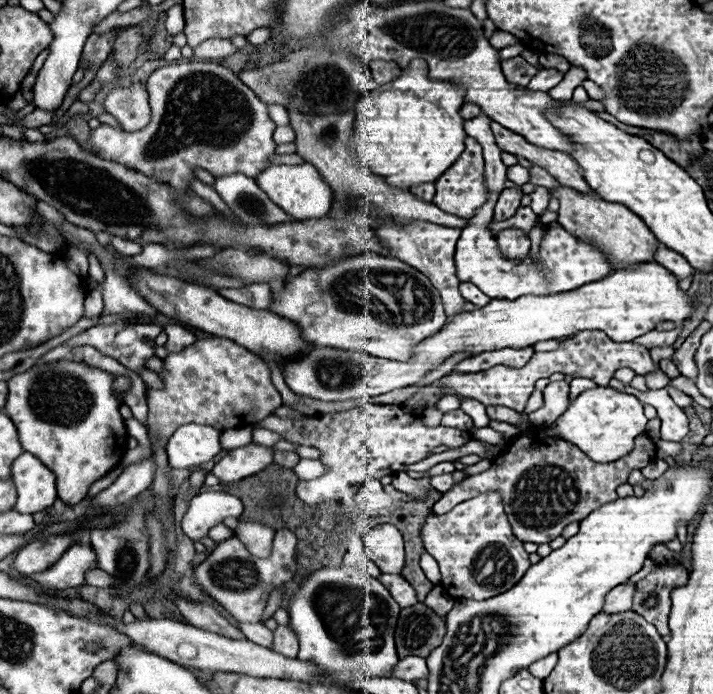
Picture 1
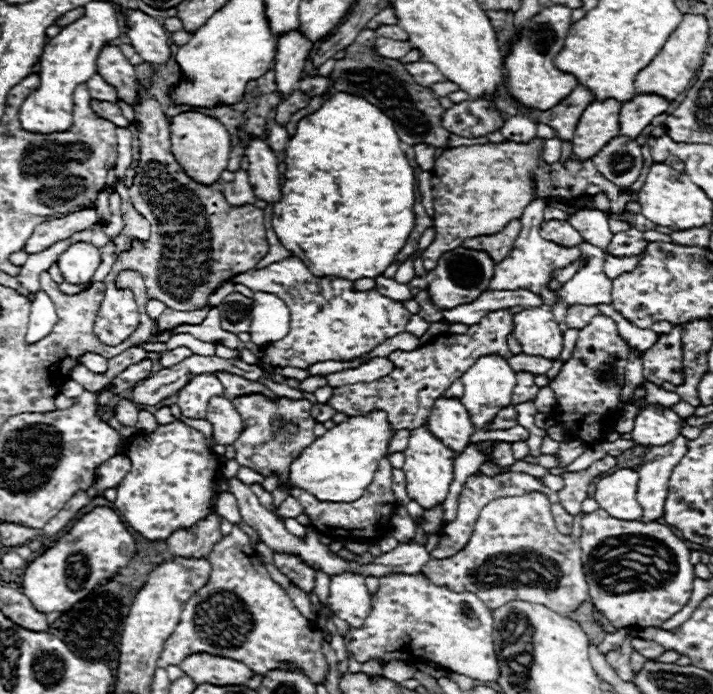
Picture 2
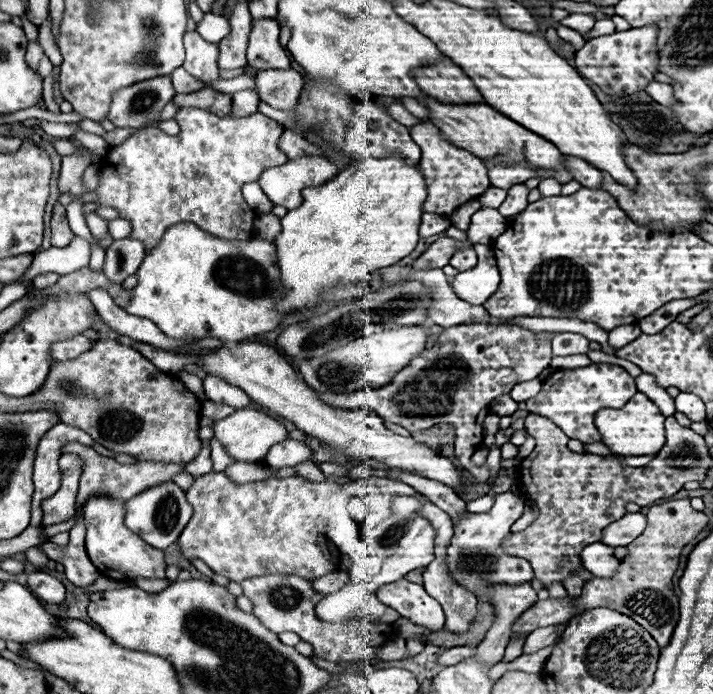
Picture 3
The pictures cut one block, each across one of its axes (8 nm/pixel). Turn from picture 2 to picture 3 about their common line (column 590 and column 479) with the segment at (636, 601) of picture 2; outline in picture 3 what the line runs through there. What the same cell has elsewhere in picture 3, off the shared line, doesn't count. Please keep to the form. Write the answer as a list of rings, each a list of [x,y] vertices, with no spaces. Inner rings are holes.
[[[504,492],[496,496],[496,502],[488,512],[466,512],[454,524],[454,536],[450,546],[446,548],[446,568],[450,578],[464,590],[472,592],[480,602],[488,602],[486,588],[492,588],[496,584],[518,586],[524,582],[532,582],[534,578],[534,570],[528,560],[510,556],[502,550],[502,542],[510,534],[510,526],[522,516],[522,510],[524,502],[510,492]]]

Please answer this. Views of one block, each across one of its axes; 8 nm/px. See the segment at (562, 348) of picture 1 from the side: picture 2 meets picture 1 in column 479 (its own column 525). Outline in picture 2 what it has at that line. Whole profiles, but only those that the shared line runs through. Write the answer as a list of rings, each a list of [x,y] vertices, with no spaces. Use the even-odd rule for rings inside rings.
[[[520,372],[518,374],[518,384],[514,388],[514,394],[512,394],[512,404],[520,404],[520,402],[526,402],[526,400],[534,400],[536,394],[538,394],[538,386],[534,384],[534,374],[526,374],[526,372]]]

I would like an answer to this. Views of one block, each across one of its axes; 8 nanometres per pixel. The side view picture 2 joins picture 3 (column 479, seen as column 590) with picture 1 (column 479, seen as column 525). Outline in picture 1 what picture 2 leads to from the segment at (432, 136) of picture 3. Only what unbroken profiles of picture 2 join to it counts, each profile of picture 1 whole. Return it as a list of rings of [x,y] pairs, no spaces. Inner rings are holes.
[[[466,138],[464,154],[436,180],[436,194],[434,194],[432,202],[448,214],[456,214],[460,218],[472,218],[476,214],[476,210],[488,202],[488,194],[490,192],[484,184],[482,146],[474,138]]]

